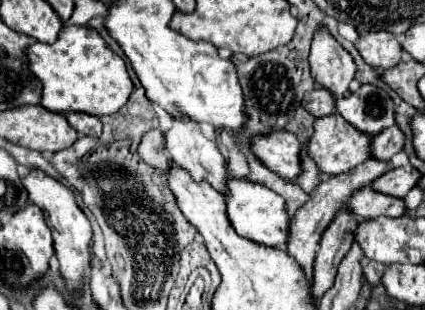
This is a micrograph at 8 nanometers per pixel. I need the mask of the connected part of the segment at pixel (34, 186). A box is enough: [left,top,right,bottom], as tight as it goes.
[21,169,91,291]

